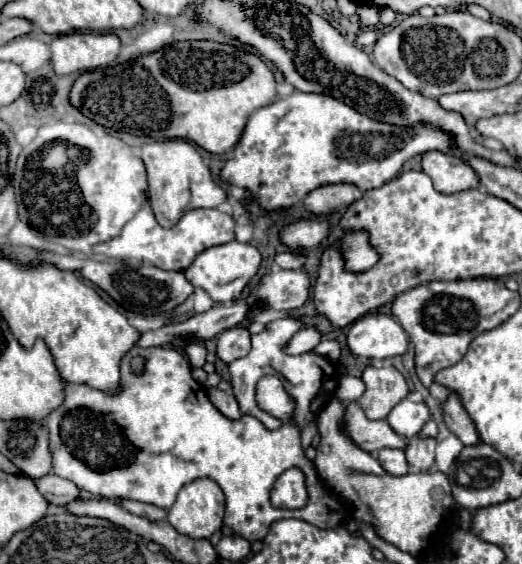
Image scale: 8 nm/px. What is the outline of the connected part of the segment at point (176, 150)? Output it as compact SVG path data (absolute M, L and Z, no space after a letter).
M162 140L144 144L140 156L148 170L150 184L150 204L160 226L174 226L184 212L194 208L216 208L226 200L226 194L220 186L214 184L208 166L204 166L198 150L186 140Z

